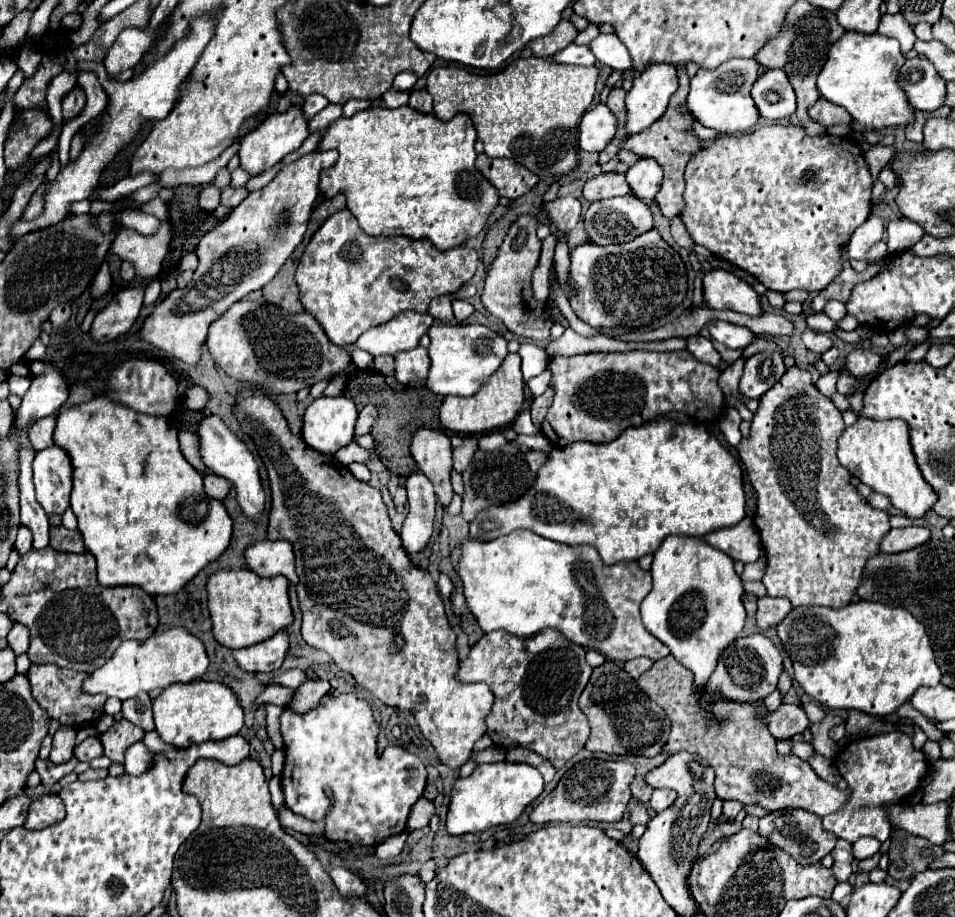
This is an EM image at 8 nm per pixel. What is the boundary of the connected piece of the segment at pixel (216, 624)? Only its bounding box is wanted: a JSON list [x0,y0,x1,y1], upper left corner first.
[207,567,293,649]

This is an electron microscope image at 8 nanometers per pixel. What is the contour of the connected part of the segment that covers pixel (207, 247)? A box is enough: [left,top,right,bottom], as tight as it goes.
[141,151,337,365]

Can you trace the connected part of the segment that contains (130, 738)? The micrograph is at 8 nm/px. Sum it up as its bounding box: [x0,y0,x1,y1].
[99,719,145,763]

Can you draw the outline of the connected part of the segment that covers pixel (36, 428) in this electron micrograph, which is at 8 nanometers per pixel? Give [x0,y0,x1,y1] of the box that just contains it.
[29,415,55,451]

